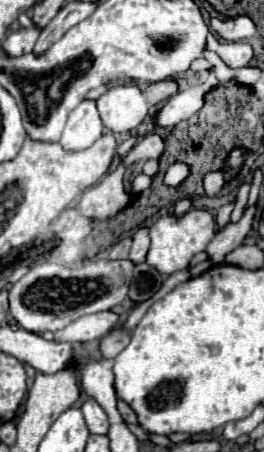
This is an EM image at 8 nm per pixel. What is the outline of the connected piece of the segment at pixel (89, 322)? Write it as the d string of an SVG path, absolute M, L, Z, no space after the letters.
M102 311L98 315L84 315L82 319L76 319L68 327L54 333L56 341L68 341L68 343L88 343L94 339L100 339L118 323L118 315L112 311Z

